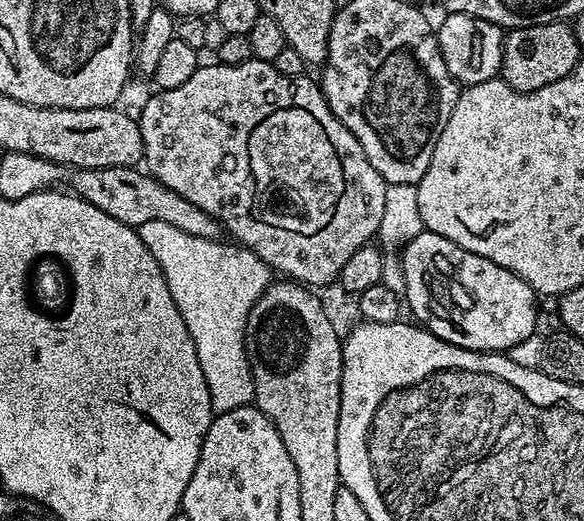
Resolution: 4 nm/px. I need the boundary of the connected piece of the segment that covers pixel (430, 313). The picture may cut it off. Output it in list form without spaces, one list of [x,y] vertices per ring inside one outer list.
[[[425,229],[415,239],[408,241],[401,248],[400,254],[400,271],[406,279],[405,306],[410,306],[411,313],[415,315],[413,318],[436,337],[469,351],[508,353],[539,330],[539,296],[528,285],[528,281],[496,265],[496,261],[488,261],[488,257],[468,253],[468,249],[460,249],[460,245],[448,241],[448,237],[440,237]]]

